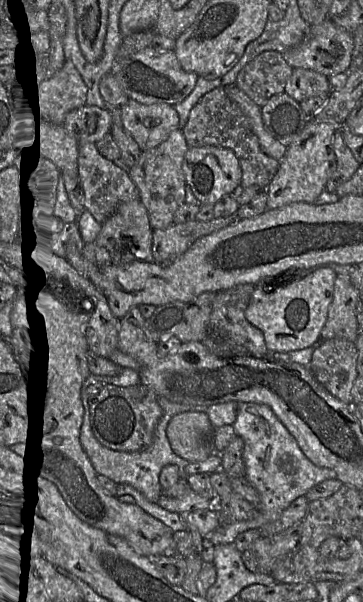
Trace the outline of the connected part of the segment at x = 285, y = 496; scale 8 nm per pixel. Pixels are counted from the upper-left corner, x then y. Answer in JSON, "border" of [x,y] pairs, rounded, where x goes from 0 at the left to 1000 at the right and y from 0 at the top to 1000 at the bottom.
{"border":[[[656,668],[650,698],[639,706],[650,723],[672,733],[675,794],[713,817],[719,844],[702,862],[603,874],[576,890],[592,907],[639,904],[661,885],[686,879],[716,879],[725,872],[763,864],[813,829],[840,824],[860,809],[887,799],[926,794],[923,782],[871,774],[840,757],[807,723],[738,673]]]}

